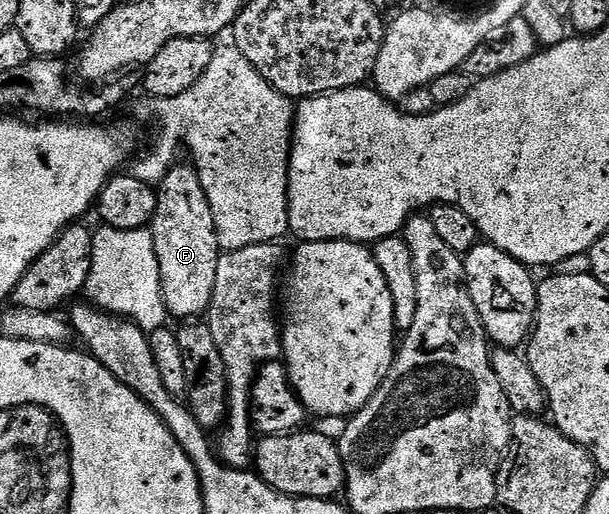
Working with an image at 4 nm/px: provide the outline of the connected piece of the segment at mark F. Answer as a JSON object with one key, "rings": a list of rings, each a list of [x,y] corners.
{"rings":[[[176,163],[160,181],[156,189],[158,207],[150,226],[154,239],[156,262],[160,272],[160,290],[164,306],[173,318],[200,319],[210,307],[214,295],[214,278],[218,276],[218,263],[222,256],[214,216],[207,202],[202,183],[192,163]]]}

